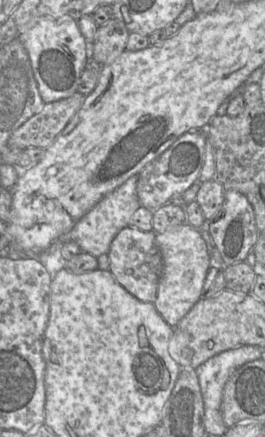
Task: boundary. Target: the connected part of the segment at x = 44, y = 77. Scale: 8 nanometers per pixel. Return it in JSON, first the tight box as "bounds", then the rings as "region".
{"bounds":[18,16,90,103],"region":[[[43,16],[26,24],[26,31],[18,37],[24,45],[39,94],[44,103],[68,98],[78,90],[81,72],[90,56],[90,45],[80,32],[77,20]]]}

